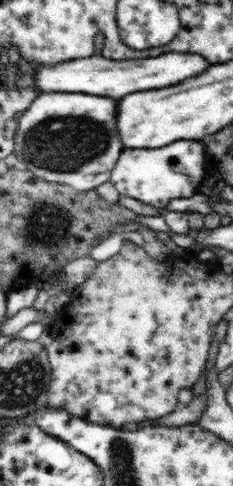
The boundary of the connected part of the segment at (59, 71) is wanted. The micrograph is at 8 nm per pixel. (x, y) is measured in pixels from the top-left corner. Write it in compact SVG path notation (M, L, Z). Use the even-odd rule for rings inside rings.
M170 52L163 53L158 57L120 62L106 59L106 63L104 63L104 57L96 59L92 55L92 58L74 59L72 62L56 63L56 66L50 67L50 70L47 67L46 70L43 67L24 69L23 82L37 87L41 93L82 93L120 99L120 95L171 87L186 82L192 77L202 76L202 73L205 73L205 70L210 65L210 61L204 59L204 56L190 52Z

